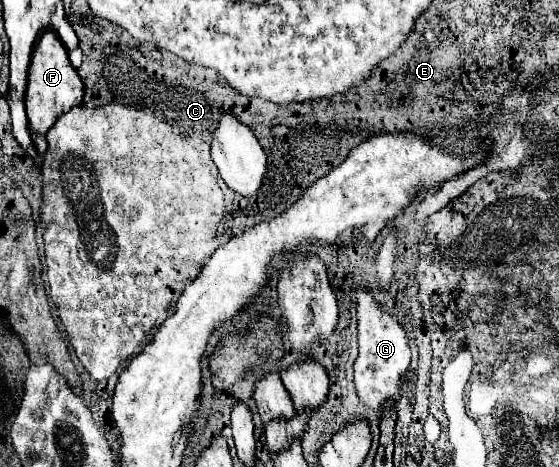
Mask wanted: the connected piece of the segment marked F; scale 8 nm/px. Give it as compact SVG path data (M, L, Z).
M42 31L38 43L32 53L32 63L28 69L28 85L26 85L26 113L28 113L28 129L36 151L42 155L46 151L46 131L54 125L54 121L70 107L80 105L84 95L84 85L68 59L68 51L62 41L52 31Z

